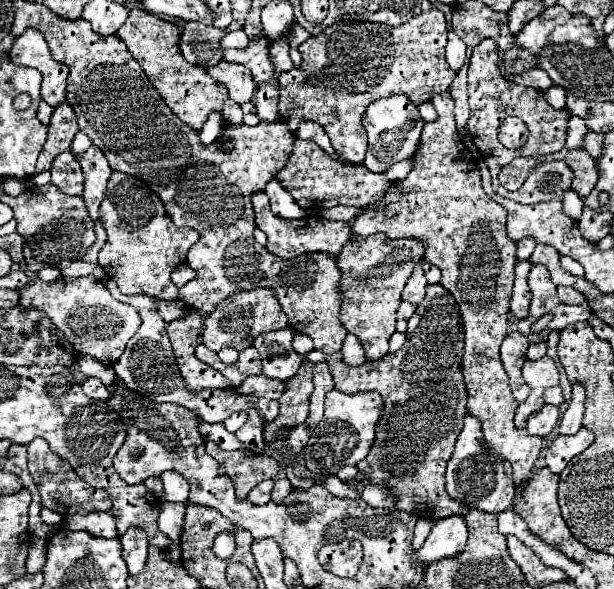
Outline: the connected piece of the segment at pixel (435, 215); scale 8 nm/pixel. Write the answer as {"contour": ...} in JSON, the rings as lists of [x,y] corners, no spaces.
{"contour":[[[440,93],[432,99],[432,105],[438,111],[438,119],[434,123],[426,123],[422,131],[422,143],[420,149],[414,155],[416,167],[408,173],[404,181],[392,183],[388,189],[388,195],[384,195],[380,201],[368,205],[362,215],[358,215],[352,223],[352,233],[356,235],[372,235],[372,233],[384,233],[390,239],[418,239],[422,241],[424,259],[432,265],[436,265],[442,271],[440,285],[452,293],[456,303],[460,305],[464,331],[466,331],[466,345],[464,345],[464,357],[462,357],[462,375],[468,389],[468,413],[478,417],[484,427],[484,439],[486,445],[492,447],[496,453],[502,453],[514,469],[514,483],[520,485],[528,479],[530,469],[534,467],[542,439],[528,435],[528,431],[520,431],[514,427],[514,415],[518,409],[518,401],[512,397],[508,375],[502,369],[500,361],[500,345],[508,333],[508,309],[510,309],[510,295],[514,285],[514,267],[516,267],[516,243],[508,239],[506,235],[506,215],[508,211],[492,201],[480,181],[480,171],[474,165],[468,165],[468,161],[476,161],[472,153],[462,143],[456,123],[454,123],[454,101],[450,93]]]}

